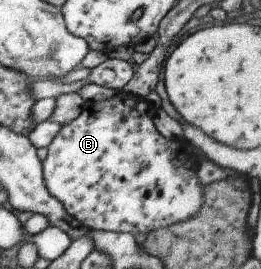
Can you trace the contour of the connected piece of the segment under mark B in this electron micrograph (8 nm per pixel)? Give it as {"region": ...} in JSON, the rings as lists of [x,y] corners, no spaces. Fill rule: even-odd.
{"region":[[[117,92],[108,99],[84,103],[81,106],[78,116],[67,124],[64,124],[46,146],[47,155],[41,162],[45,188],[53,198],[56,198],[61,203],[65,214],[71,216],[75,222],[79,222],[79,225],[83,226],[83,228],[97,231],[131,233],[139,237],[152,230],[161,230],[161,228],[177,224],[177,222],[185,222],[187,218],[195,216],[201,208],[201,204],[203,204],[204,185],[199,184],[199,178],[197,178],[196,167],[198,166],[198,156],[195,155],[191,144],[187,140],[179,139],[177,142],[172,142],[161,136],[161,133],[155,130],[152,118],[152,111],[143,100],[131,96],[127,97]]]}

